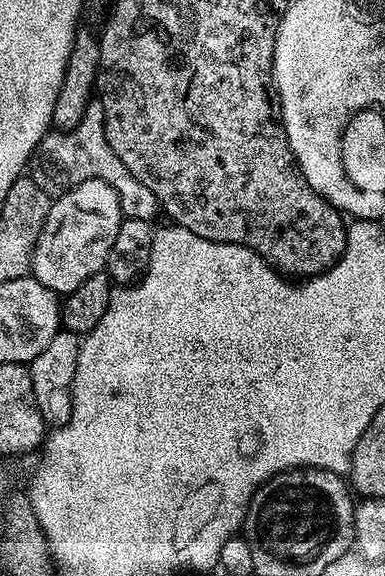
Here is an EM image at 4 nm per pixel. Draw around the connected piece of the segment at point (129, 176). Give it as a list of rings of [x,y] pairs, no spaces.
[[[92,100],[85,108],[85,116],[72,130],[52,129],[37,144],[37,148],[31,153],[29,163],[29,176],[51,199],[57,199],[65,192],[77,188],[77,184],[85,184],[85,180],[105,180],[113,192],[117,192],[117,200],[121,204],[121,212],[124,218],[133,220],[145,220],[154,223],[157,203],[153,192],[117,160],[117,152],[109,148],[109,140],[105,136],[105,124],[103,123],[103,109],[97,100]]]

